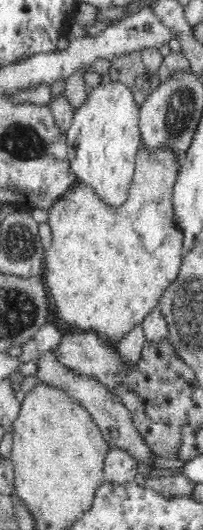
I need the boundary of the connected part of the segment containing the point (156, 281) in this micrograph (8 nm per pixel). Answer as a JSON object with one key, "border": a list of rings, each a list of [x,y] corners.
{"border":[[[141,142],[140,150],[136,157],[136,168],[134,169],[134,176],[132,177],[131,184],[128,190],[127,201],[121,206],[107,205],[103,202],[101,197],[95,195],[95,190],[89,184],[82,184],[79,182],[74,190],[63,194],[61,198],[57,199],[48,211],[48,223],[52,232],[51,246],[45,251],[45,283],[47,285],[48,295],[51,297],[51,302],[55,306],[55,312],[59,316],[59,320],[63,320],[67,326],[76,328],[82,332],[97,332],[103,340],[115,344],[125,338],[125,334],[129,334],[133,327],[137,324],[142,324],[143,319],[153,308],[157,307],[160,302],[160,296],[165,292],[165,289],[179,275],[185,250],[183,248],[183,233],[182,229],[178,228],[177,220],[175,218],[175,209],[173,209],[173,194],[174,186],[178,176],[181,159],[175,150],[167,149],[147,149],[147,146]]]}

